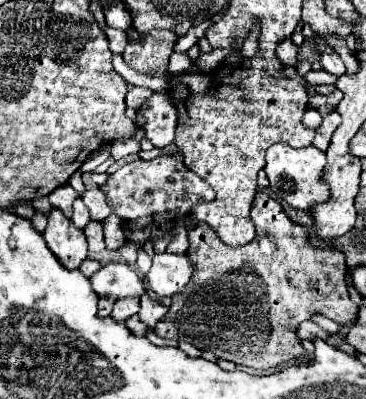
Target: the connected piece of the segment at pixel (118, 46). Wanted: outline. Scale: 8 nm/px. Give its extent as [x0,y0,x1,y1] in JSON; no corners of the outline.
[107,28,125,54]

